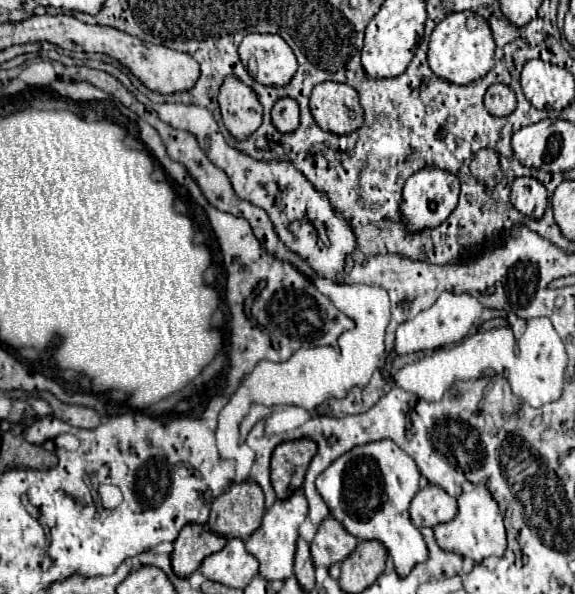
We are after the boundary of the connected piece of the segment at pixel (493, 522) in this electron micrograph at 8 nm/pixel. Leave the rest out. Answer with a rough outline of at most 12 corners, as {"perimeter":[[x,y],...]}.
{"perimeter":[[485,484],[433,528],[443,550],[475,562],[507,548],[503,512]]}

